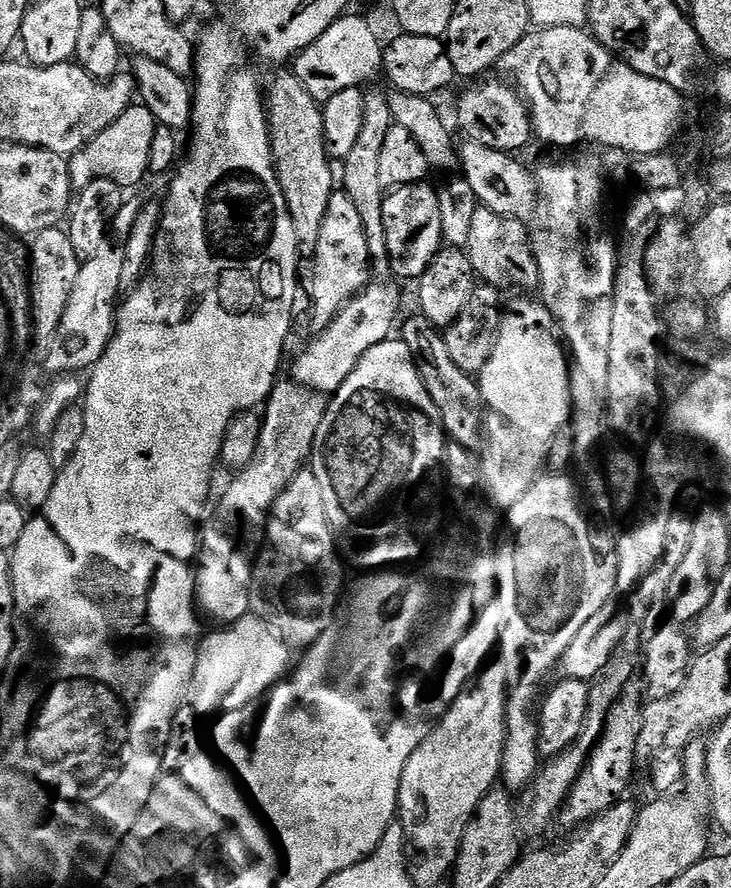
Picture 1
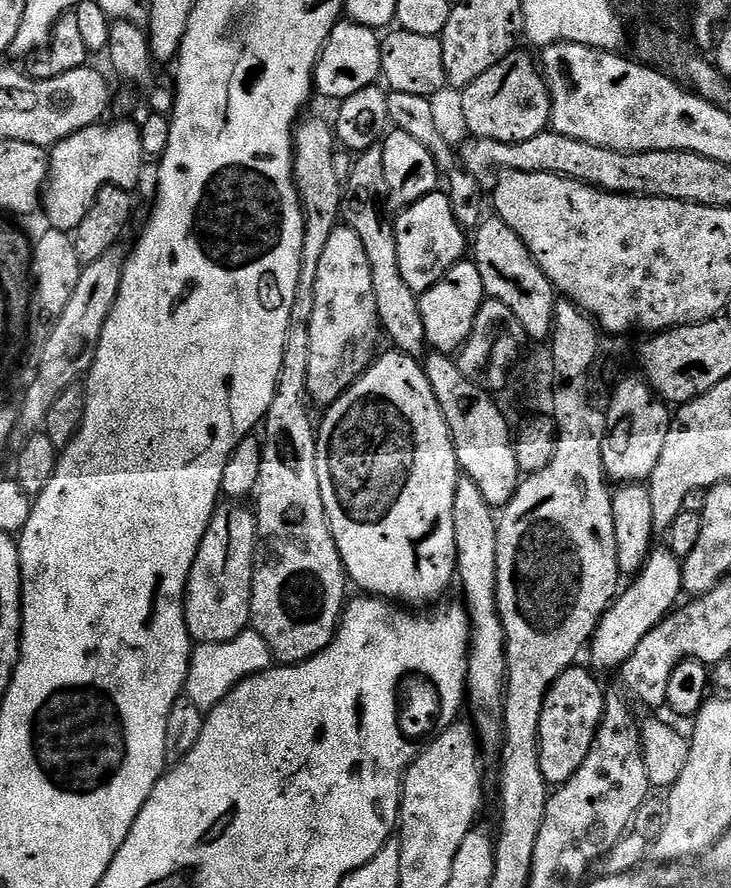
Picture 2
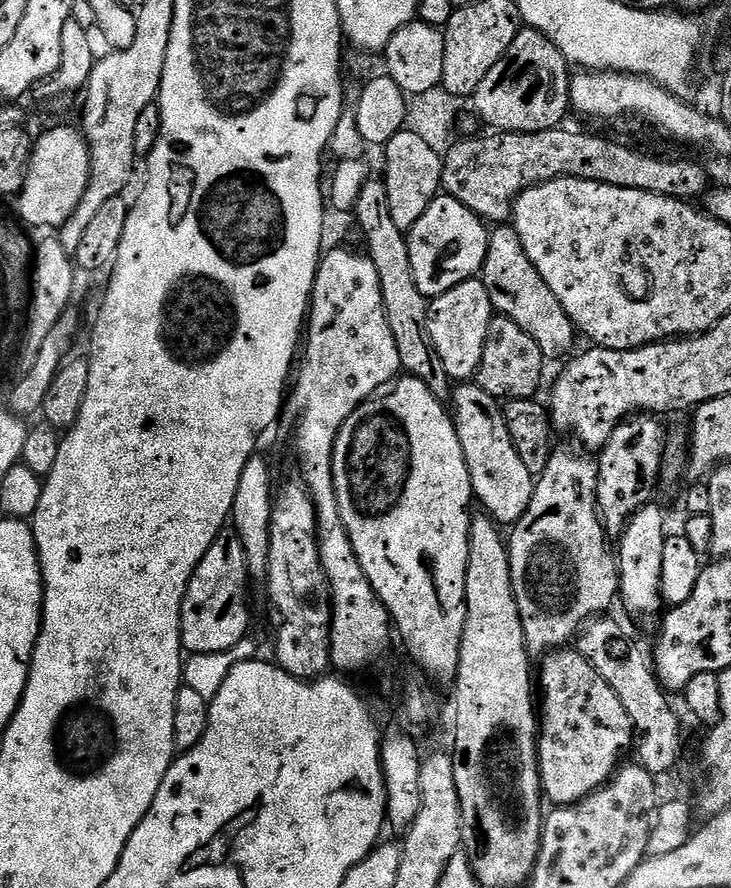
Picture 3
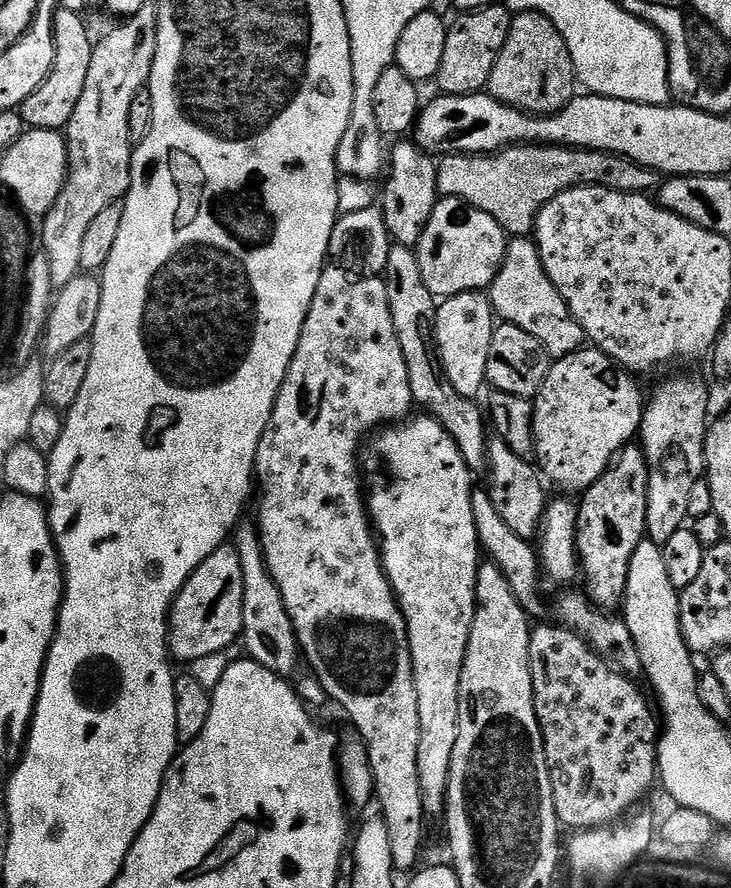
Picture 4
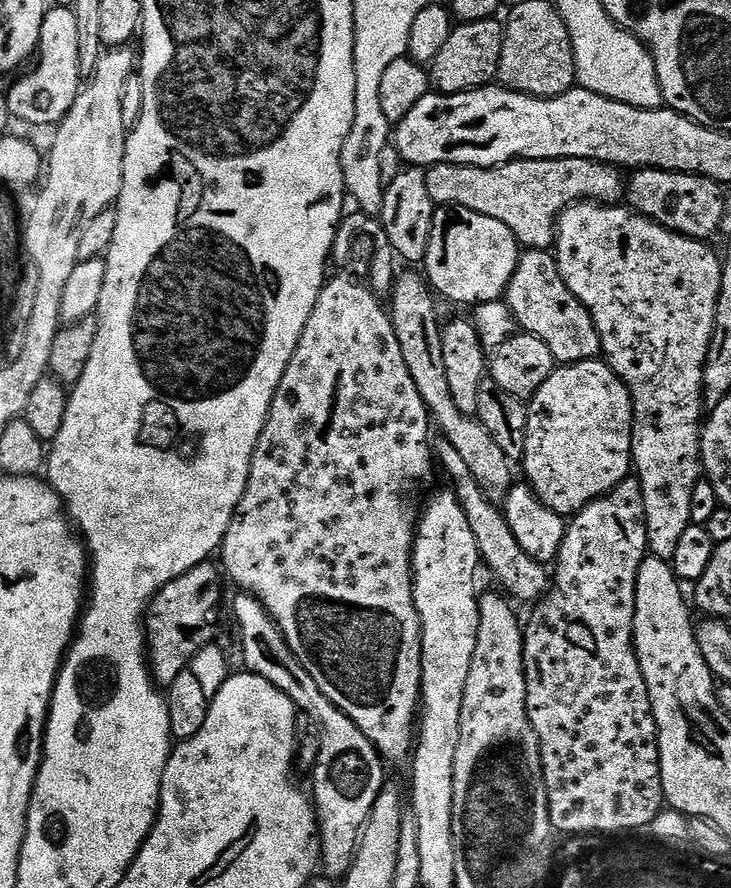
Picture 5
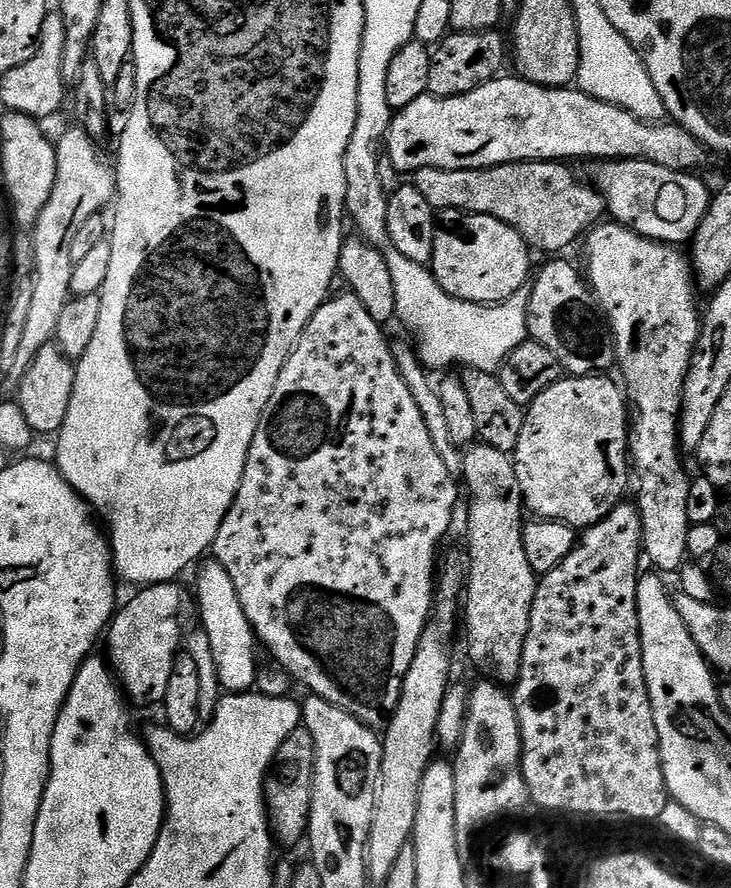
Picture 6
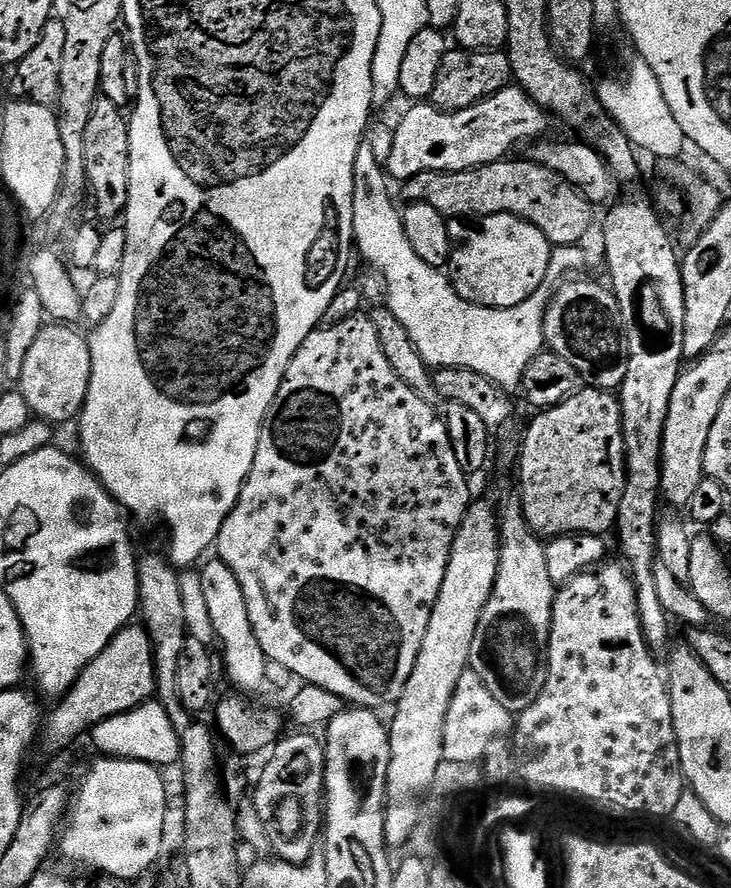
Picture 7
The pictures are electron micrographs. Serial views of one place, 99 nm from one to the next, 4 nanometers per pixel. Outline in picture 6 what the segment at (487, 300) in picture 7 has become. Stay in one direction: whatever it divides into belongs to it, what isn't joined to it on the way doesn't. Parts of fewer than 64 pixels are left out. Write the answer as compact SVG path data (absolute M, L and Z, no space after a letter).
M444 212L430 271L442 290L454 298L475 304L502 304L525 291L534 272L531 254L524 235L498 218L473 212Z

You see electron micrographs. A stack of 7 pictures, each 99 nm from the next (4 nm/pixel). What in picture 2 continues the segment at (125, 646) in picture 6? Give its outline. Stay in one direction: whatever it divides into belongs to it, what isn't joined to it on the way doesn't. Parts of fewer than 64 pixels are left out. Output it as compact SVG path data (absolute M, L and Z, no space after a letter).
M224 502L219 505L214 514L214 518L210 522L210 526L206 530L206 538L202 538L202 546L198 550L198 554L194 558L194 566L190 570L190 578L188 579L188 592L184 595L184 617L186 618L186 626L189 634L192 635L196 644L221 644L222 642L230 642L234 638L238 638L238 634L242 634L249 627L251 621L251 588L253 568L256 565L258 557L258 533L256 513L251 507L245 506L240 502Z

